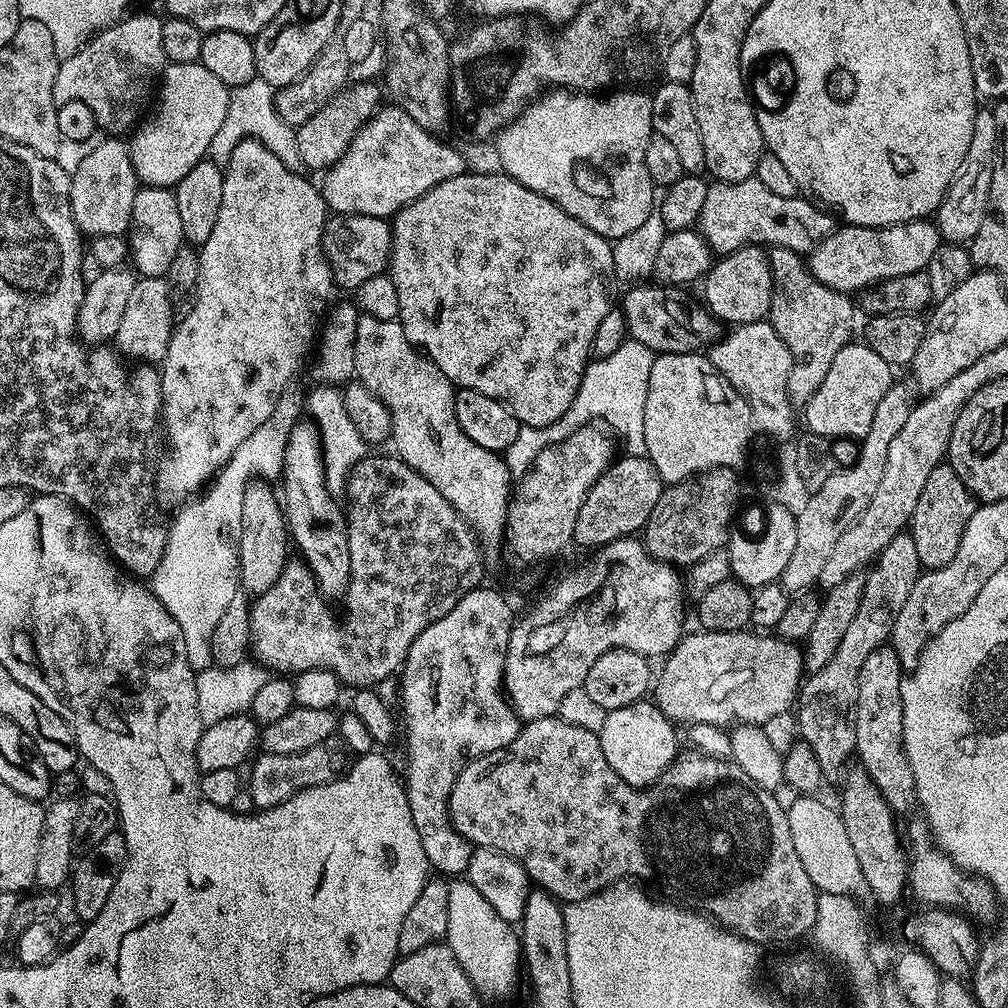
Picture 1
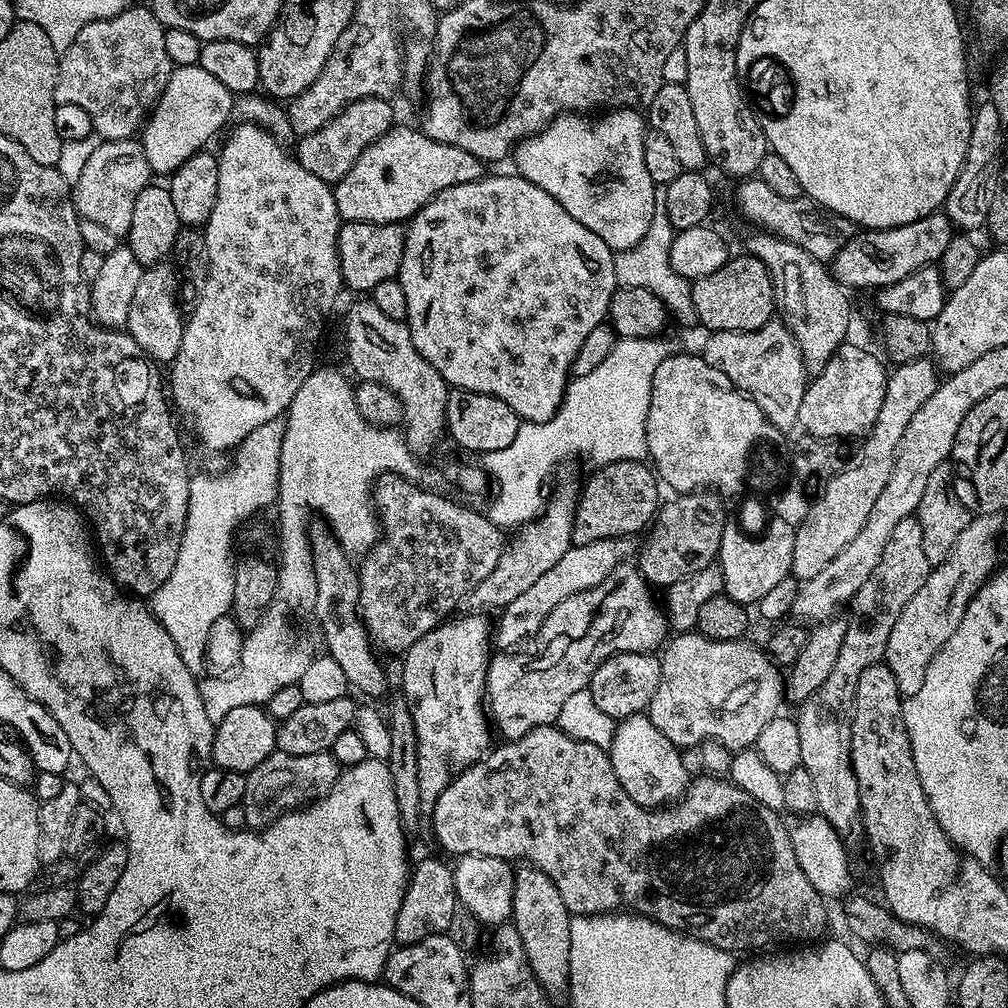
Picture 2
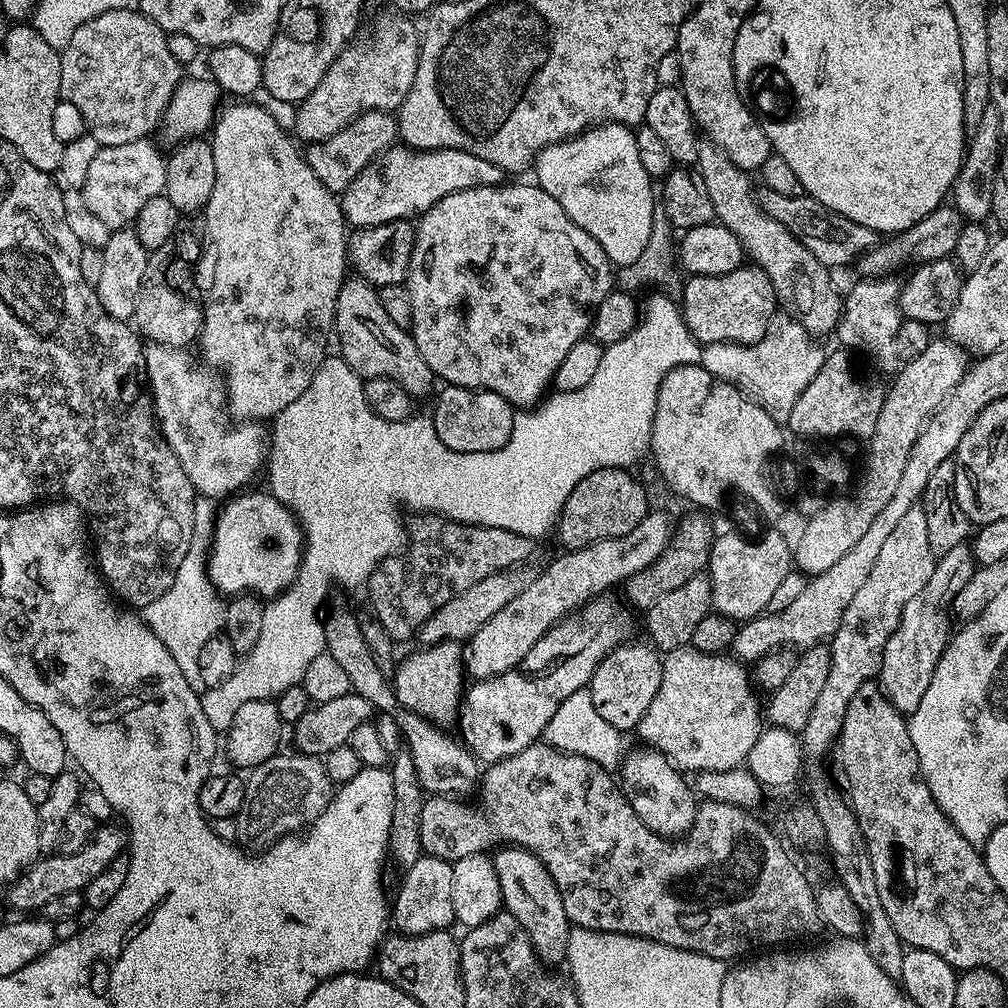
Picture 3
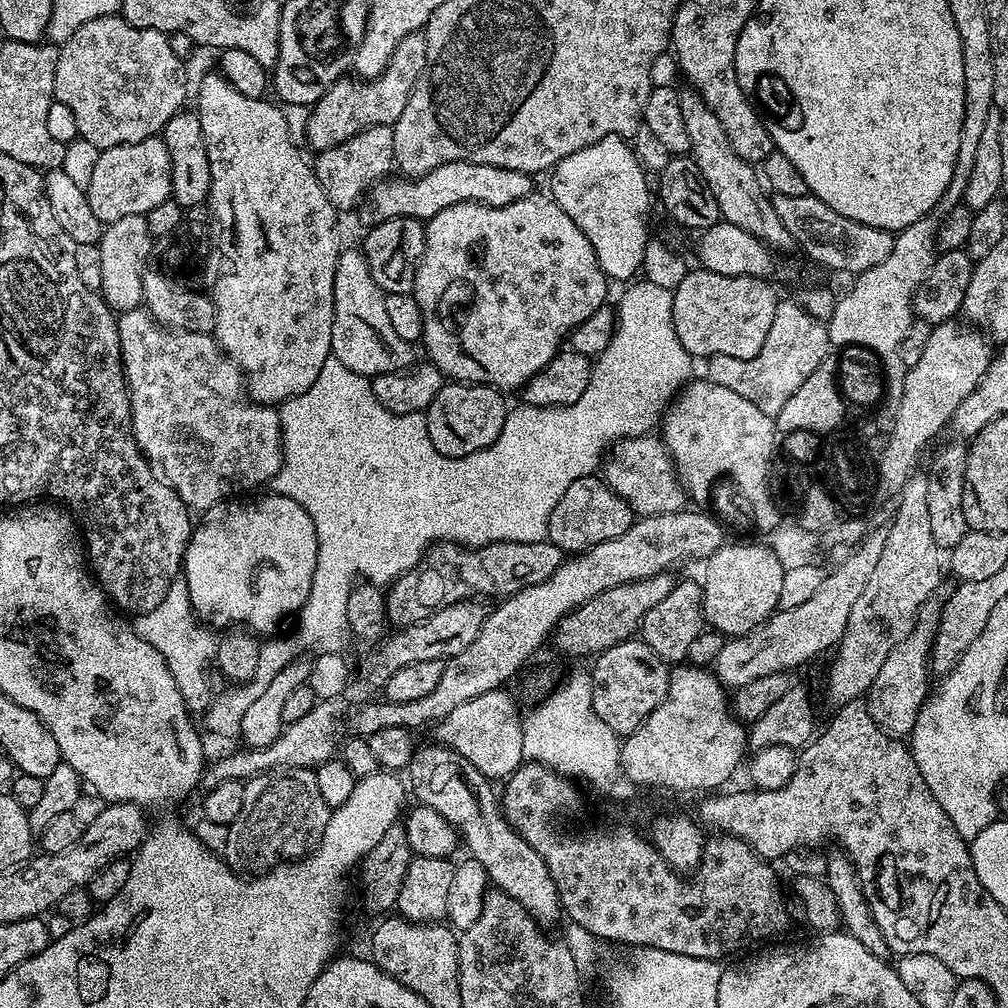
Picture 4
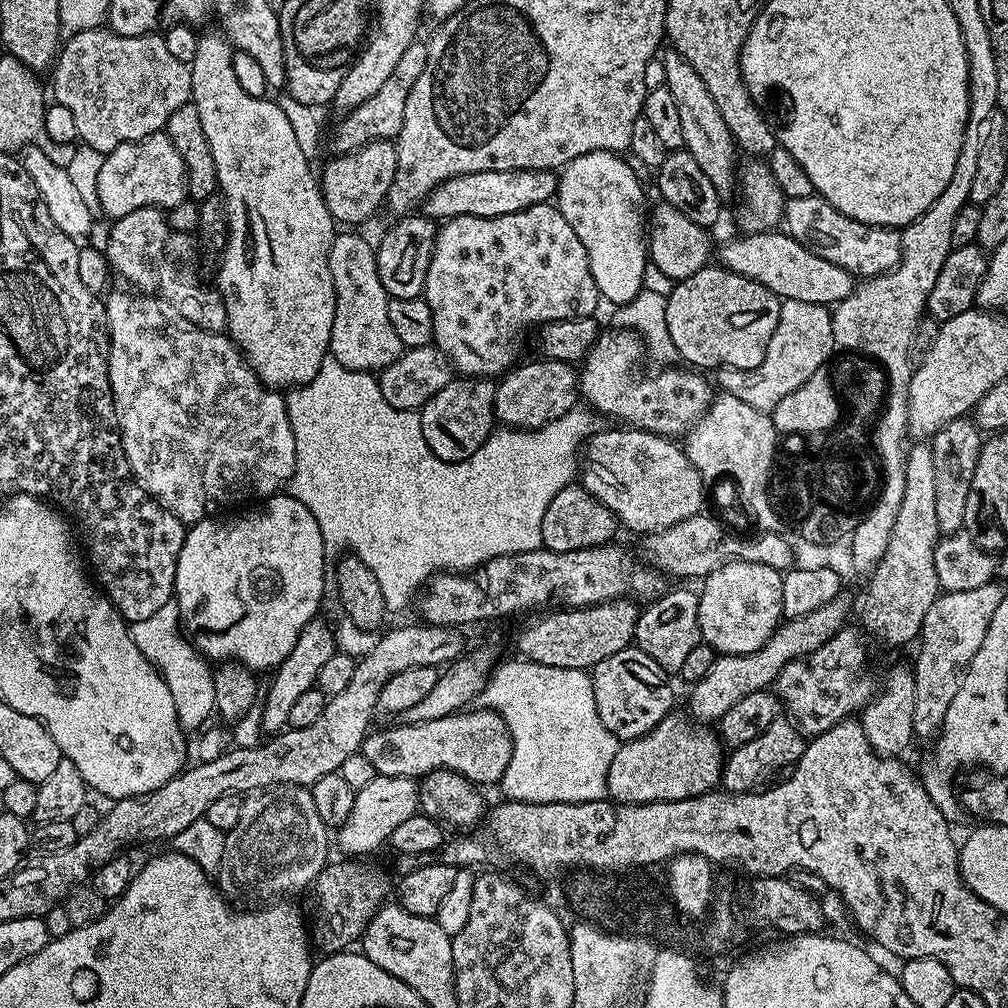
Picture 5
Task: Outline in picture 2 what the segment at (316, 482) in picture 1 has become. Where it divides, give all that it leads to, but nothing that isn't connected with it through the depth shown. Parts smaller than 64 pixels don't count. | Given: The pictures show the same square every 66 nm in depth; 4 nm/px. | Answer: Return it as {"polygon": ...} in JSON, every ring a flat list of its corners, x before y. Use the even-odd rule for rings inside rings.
{"polygon":[[309,523,307,533,316,579,316,596,312,599,311,607,316,608,316,620,320,623,320,632,328,647,325,648,327,655,332,656,338,666,342,666,342,674,346,674,346,682,353,693,361,692,364,698,383,697,388,692,386,674,383,663,376,661,377,653,364,629,364,619,360,616,360,577,357,569,327,524]]}

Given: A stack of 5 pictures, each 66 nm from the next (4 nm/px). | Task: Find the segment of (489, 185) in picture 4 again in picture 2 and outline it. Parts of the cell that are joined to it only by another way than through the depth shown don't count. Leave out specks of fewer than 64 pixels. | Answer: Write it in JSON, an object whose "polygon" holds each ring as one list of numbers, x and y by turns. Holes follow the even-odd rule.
{"polygon":[[394,126,378,138,350,166,350,170,334,184,336,205,341,221,357,220,367,224,398,224,415,216,430,198,450,186,474,182,485,175,485,161,466,154,458,146,438,142,419,127]]}

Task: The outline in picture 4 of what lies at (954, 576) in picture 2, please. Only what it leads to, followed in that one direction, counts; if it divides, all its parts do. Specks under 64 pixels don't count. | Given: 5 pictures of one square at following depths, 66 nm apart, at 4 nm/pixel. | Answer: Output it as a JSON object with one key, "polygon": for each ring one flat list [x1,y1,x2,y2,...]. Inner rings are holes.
{"polygon":[[930,598,920,607,920,615,914,622,914,630,910,630,910,634,906,634,906,638,902,638,902,642,898,642,894,650,890,650,882,670,878,670,878,675,874,677,874,682,867,690,866,703,870,714,888,736,911,737,914,722,930,695,930,687,928,688,930,657,940,621,940,606,939,599]]}

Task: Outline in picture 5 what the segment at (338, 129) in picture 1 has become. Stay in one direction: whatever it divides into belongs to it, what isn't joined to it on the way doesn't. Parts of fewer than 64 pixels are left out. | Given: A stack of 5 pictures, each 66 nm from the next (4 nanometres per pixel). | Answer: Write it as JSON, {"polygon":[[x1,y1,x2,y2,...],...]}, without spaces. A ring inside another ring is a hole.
{"polygon":[[372,140,366,146,348,153,339,153,320,172,323,200,333,221,344,226,360,226,387,199,397,169,395,143,391,140]]}

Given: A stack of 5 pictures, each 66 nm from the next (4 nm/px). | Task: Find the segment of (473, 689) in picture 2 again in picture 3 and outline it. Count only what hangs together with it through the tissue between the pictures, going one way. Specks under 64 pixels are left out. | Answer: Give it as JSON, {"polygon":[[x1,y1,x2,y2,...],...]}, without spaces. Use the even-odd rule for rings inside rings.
{"polygon":[[445,642,424,646,419,650,421,652,412,652,405,660,403,657,399,661,394,675,397,705,417,712,437,726,455,725,462,708,462,693,466,688,466,669,461,645]]}

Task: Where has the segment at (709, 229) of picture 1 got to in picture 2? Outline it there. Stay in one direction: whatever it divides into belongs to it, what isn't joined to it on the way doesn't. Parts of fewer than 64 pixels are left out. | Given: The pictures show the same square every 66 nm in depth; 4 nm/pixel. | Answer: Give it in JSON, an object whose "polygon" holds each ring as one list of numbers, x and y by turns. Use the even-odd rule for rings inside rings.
{"polygon":[[744,178,736,188,736,208,757,229,770,232,773,236,781,236,786,242,794,242,794,246,802,246,806,254,816,260,830,262,856,235,857,225,846,218,834,214,814,200,802,195,798,198,781,198,766,182,759,178]]}

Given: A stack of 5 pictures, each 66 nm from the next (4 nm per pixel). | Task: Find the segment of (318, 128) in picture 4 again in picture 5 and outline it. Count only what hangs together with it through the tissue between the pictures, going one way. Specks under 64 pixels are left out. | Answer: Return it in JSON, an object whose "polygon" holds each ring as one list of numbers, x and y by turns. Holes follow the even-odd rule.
{"polygon":[[412,43,406,50,406,54,402,54,398,66,394,66,394,74,390,74,389,80,382,85,382,90,378,90,374,98,362,102,362,106,358,106,341,119,344,121,337,126,336,133,332,136,333,153,353,152,372,140,395,141,402,130,402,114,406,114,406,98,410,98,410,90,414,90,414,82,418,82,418,74,426,70,427,57,427,43]]}

